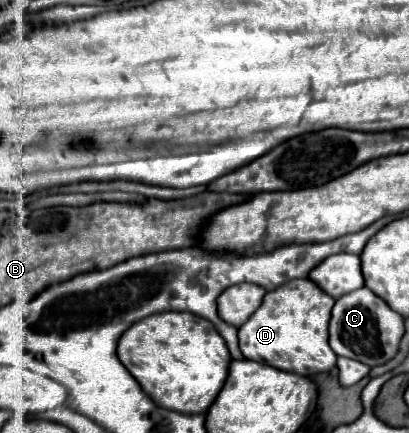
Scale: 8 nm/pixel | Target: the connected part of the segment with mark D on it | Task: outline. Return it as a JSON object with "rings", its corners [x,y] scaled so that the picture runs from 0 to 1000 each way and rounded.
{"rings":[[[704,647],[650,674],[636,711],[587,753],[587,813],[606,831],[650,836],[680,855],[763,868],[807,859],[822,845],[822,818],[802,799],[802,739],[817,688],[797,684],[763,647]]]}

